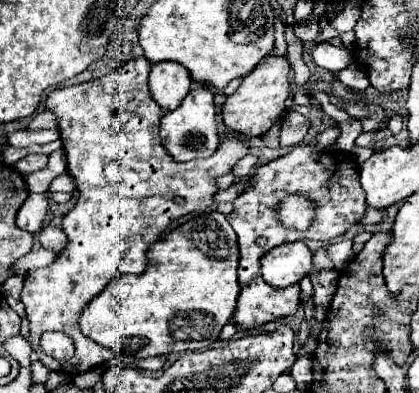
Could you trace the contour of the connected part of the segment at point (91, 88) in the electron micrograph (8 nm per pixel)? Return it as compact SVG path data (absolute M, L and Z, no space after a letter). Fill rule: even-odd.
M137 58L123 64L123 68L119 68L117 72L107 74L99 80L53 90L45 100L45 108L51 110L59 120L59 136L67 156L67 172L75 180L79 198L63 218L63 230L69 232L69 246L59 256L59 260L53 262L51 266L35 268L29 274L25 274L21 302L25 304L27 318L29 318L33 350L41 356L41 362L49 370L63 372L67 376L77 376L87 372L87 366L95 368L95 356L87 352L87 336L83 336L79 330L81 310L115 276L123 272L143 272L147 268L149 244L157 242L173 220L189 212L205 212L213 204L213 196L219 192L219 186L215 182L217 176L231 172L235 162L245 154L249 154L249 148L241 138L227 136L219 144L219 150L205 160L183 162L183 164L171 162L171 158L167 158L167 152L161 148L159 142L159 120L163 110L155 104L147 88L149 70L151 64L145 58ZM175 198L183 198L183 202L179 204ZM45 330L65 332L75 344L75 356L65 362L47 356L39 344L41 334Z

